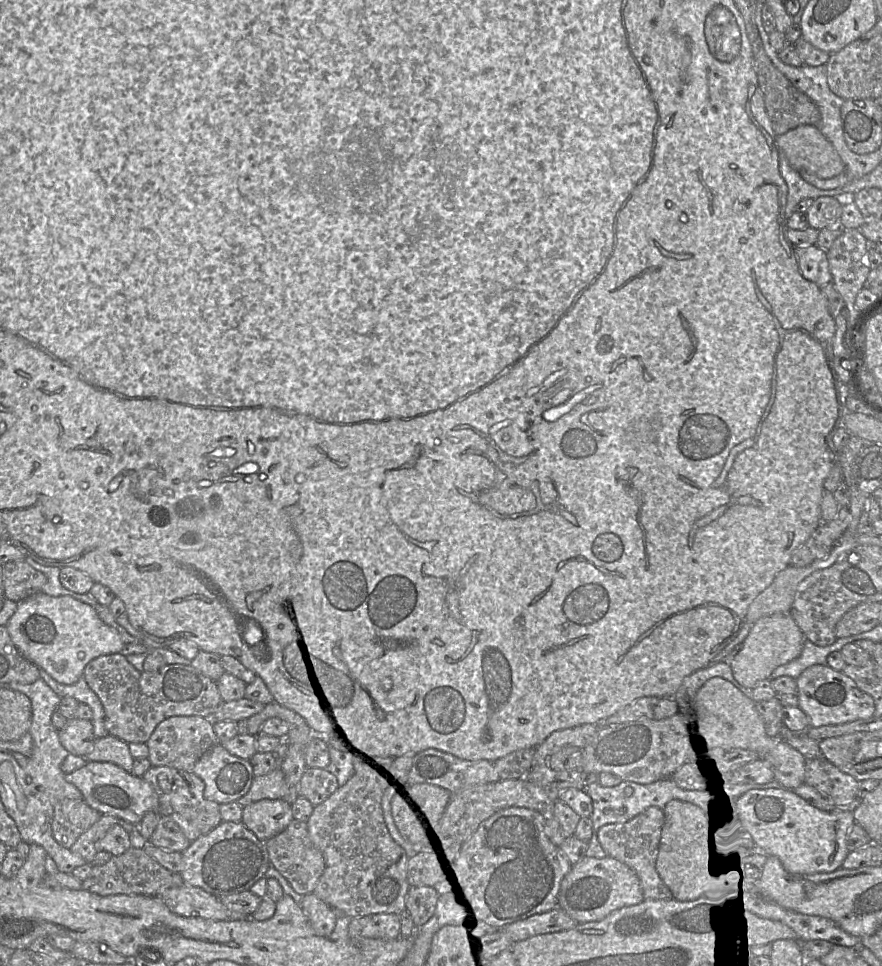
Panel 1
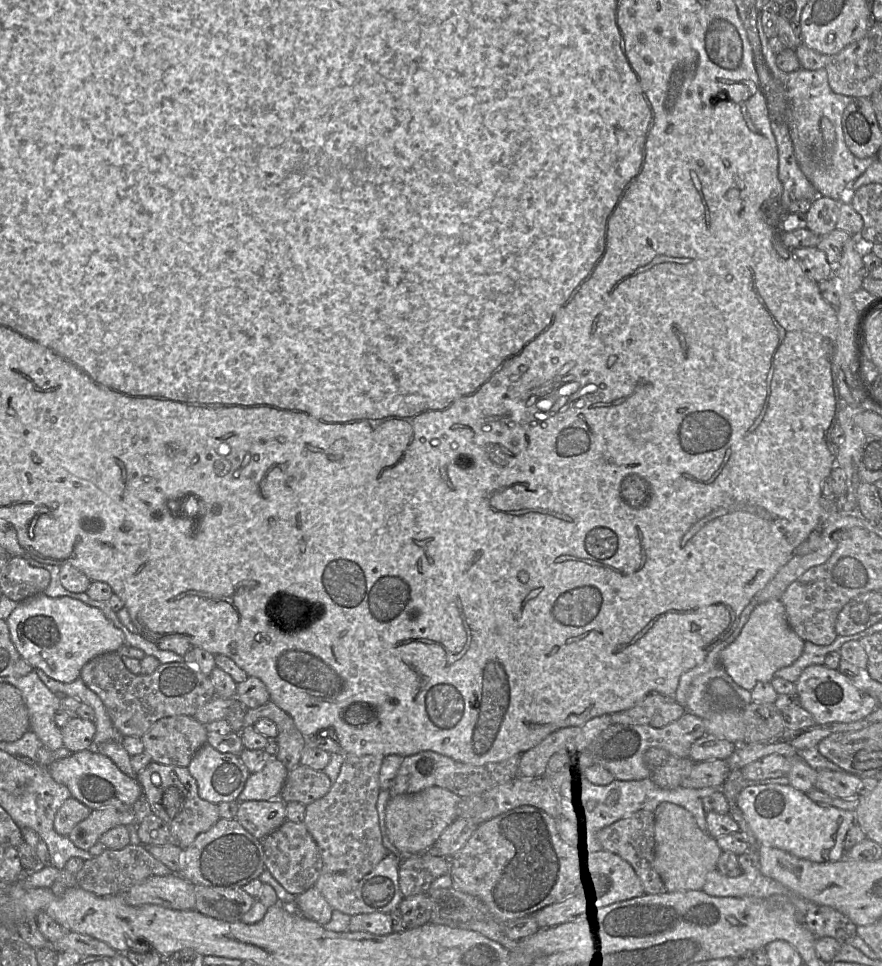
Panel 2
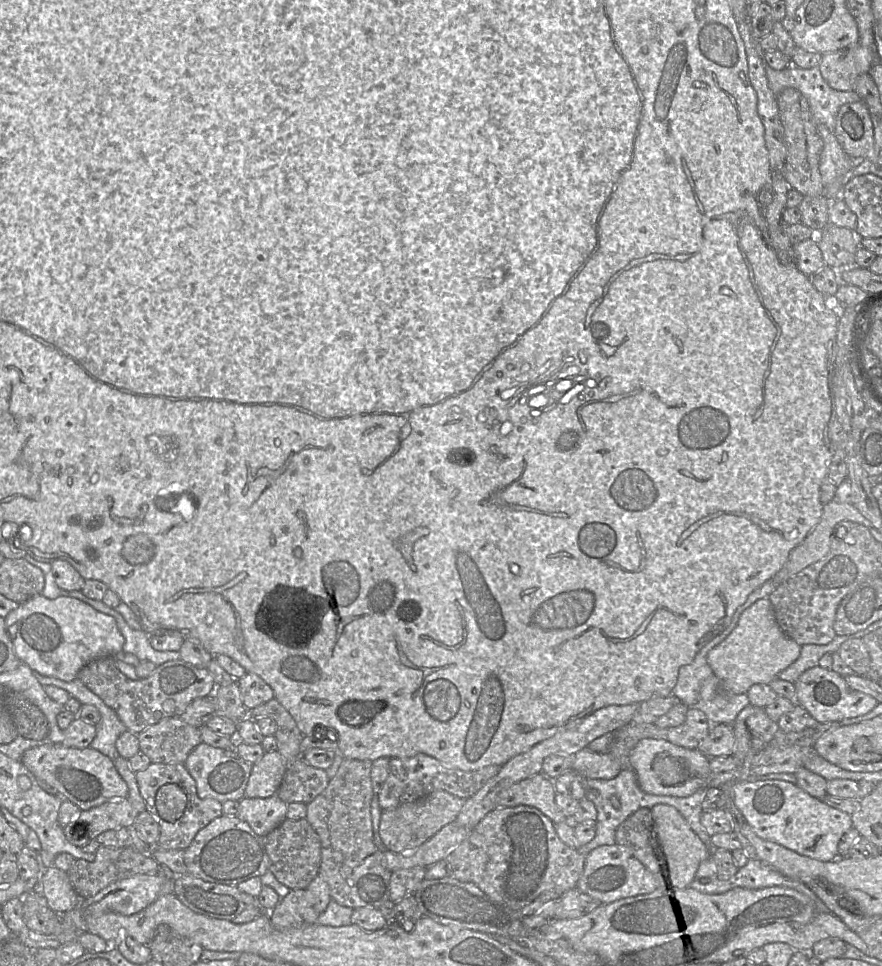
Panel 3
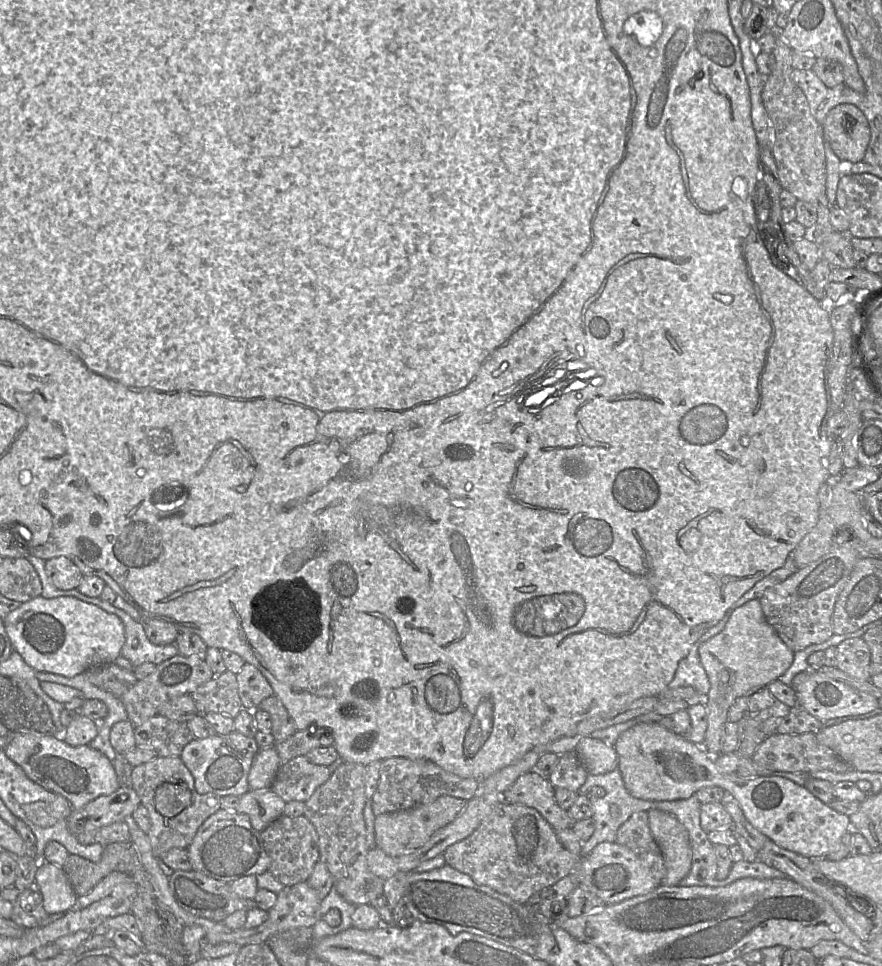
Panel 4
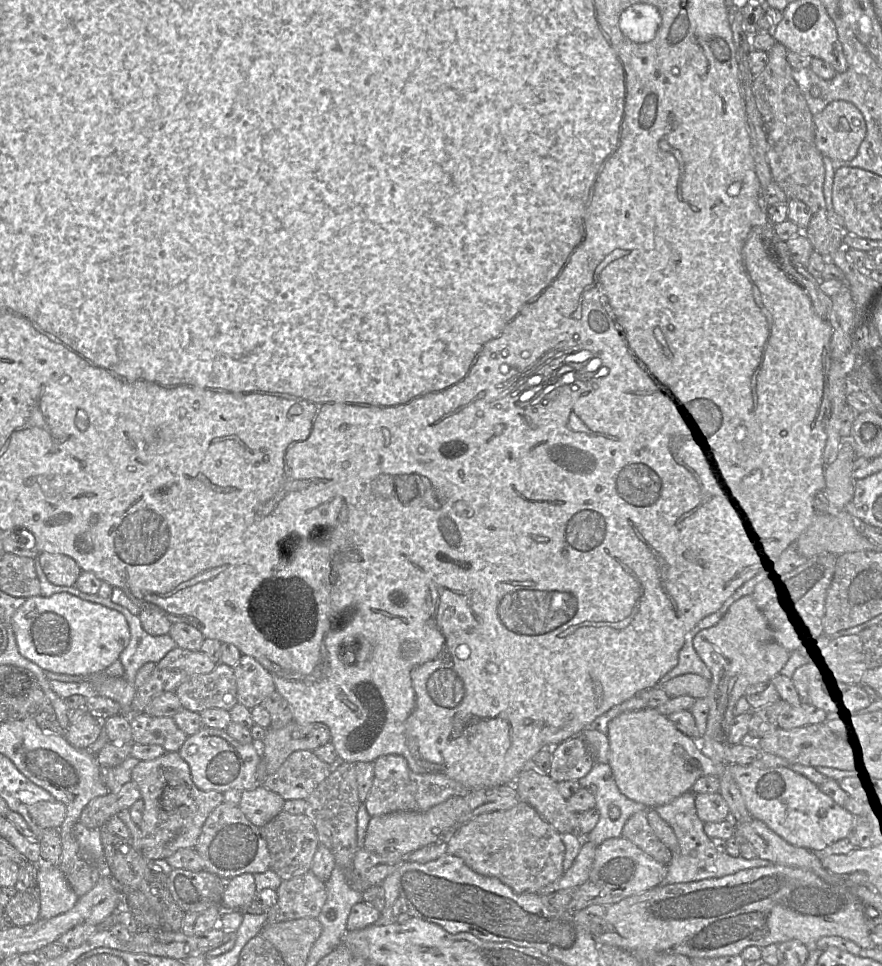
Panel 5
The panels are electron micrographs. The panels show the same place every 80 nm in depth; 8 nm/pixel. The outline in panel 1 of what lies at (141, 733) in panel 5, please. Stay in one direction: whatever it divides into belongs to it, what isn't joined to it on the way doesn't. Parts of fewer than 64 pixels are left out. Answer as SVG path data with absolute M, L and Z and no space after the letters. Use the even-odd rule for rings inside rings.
M173 716L160 722L146 743L152 766L193 772L198 760L219 743L213 725L209 718L201 716Z

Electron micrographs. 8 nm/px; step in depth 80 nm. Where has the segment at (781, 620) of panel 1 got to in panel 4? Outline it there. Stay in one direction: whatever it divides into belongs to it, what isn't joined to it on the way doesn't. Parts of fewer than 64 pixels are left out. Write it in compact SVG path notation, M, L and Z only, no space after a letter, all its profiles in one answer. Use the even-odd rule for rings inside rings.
M758 599L735 609L724 629L698 646L698 653L711 684L706 696L707 730L701 746L715 757L721 754L723 729L734 701L755 687L768 686L779 679L793 663L795 653L766 621Z

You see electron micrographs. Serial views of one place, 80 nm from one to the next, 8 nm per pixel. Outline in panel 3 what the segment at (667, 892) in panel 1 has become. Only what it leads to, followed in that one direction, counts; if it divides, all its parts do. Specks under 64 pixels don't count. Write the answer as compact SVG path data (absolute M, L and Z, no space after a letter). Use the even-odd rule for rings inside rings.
M640 808L619 825L615 842L628 848L642 863L656 889L666 888L666 874L651 809Z

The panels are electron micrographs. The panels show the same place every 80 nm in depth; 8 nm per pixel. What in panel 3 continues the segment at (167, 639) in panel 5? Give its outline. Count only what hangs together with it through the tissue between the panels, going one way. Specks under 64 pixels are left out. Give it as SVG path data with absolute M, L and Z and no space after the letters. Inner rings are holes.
M81 590L67 592L69 592L70 597L77 598L91 605L97 611L115 618L117 625L125 638L122 651L134 654L141 662L151 661L157 666L170 660L180 659L179 651L158 651L154 649L150 643L150 636L144 630L135 630L131 628L121 613L106 605L102 600L86 597Z

